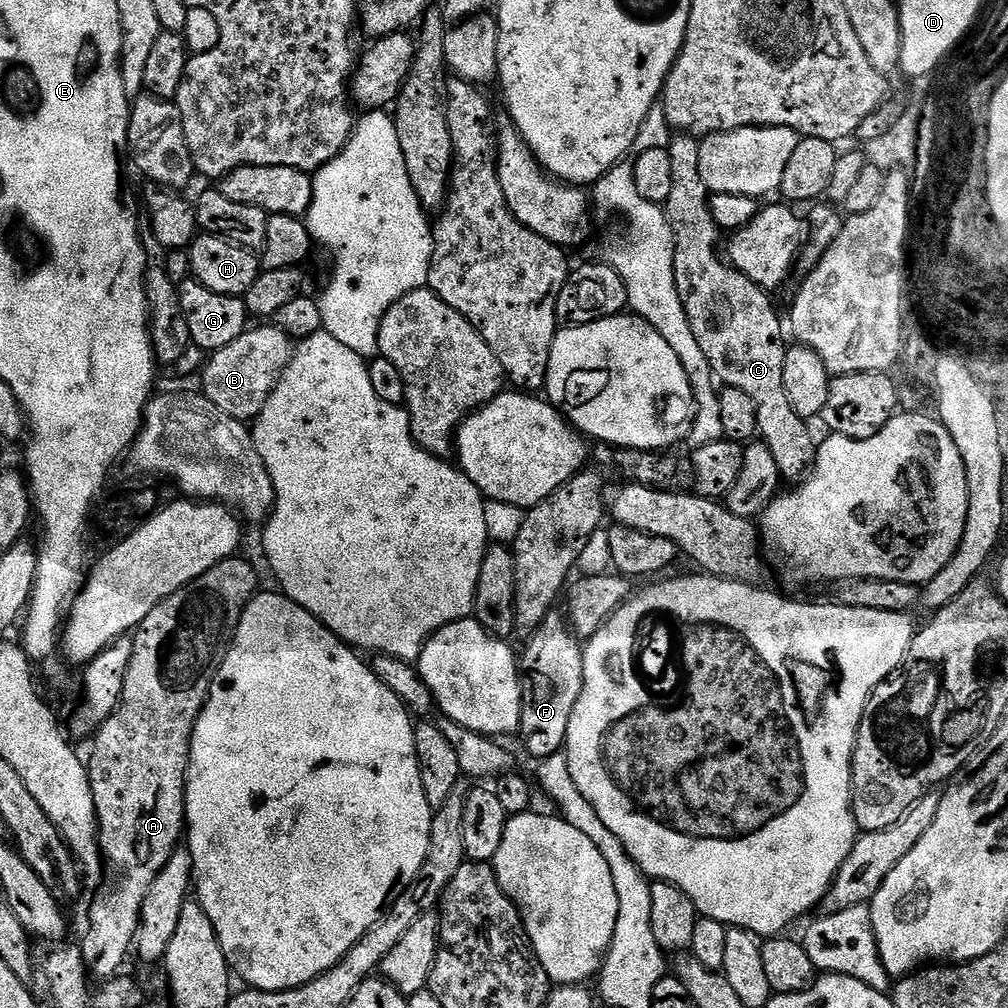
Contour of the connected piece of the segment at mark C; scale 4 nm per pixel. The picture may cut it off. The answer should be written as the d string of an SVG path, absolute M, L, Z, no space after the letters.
M676 134L671 137L667 148L670 154L670 167L674 173L674 186L670 190L670 198L666 205L670 226L673 227L676 249L674 250L674 277L677 282L678 295L686 310L686 318L690 327L706 354L706 359L713 367L715 379L721 385L743 390L754 398L754 406L758 410L758 436L774 454L778 462L778 470L785 481L799 482L808 475L816 462L817 437L812 437L809 421L804 420L790 406L790 398L786 394L786 386L782 382L782 366L786 362L788 348L784 344L786 324L780 321L776 308L767 291L750 282L746 274L732 267L716 247L721 247L722 230L716 225L714 214L710 210L710 193L706 182L702 182L702 169L698 162L700 157L700 140L691 134Z

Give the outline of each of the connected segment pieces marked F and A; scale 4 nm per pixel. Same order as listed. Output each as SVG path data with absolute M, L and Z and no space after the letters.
M554 610L531 633L528 646L519 657L522 673L521 722L518 738L539 762L561 751L568 742L570 714L578 706L584 685L584 649L563 611Z
M233 558L218 562L218 566L206 570L206 574L202 574L198 578L194 578L186 586L182 586L182 590L170 594L161 604L154 606L154 610L150 610L150 614L146 614L146 618L140 623L140 627L135 629L134 635L131 637L134 654L130 654L130 670L126 670L126 686L122 686L122 698L118 702L114 714L110 714L110 718L106 718L106 722L101 724L94 733L96 745L92 748L92 757L87 757L86 760L88 777L90 778L90 790L94 794L94 806L96 807L96 817L98 818L98 826L100 827L100 835L98 837L100 850L103 859L106 861L107 871L110 873L110 876L112 872L112 876L116 881L109 886L108 892L100 892L93 898L92 905L88 908L88 933L85 934L84 941L79 941L78 944L82 958L85 960L85 966L93 981L110 981L121 975L122 969L120 967L123 966L128 952L130 956L136 942L136 931L140 925L140 911L142 910L142 902L146 898L146 893L150 890L150 885L153 884L154 878L158 878L162 866L166 866L166 862L170 862L170 858L181 847L182 837L186 832L184 781L188 779L192 731L196 725L196 719L200 716L200 711L204 708L210 686L214 682L214 678L226 658L228 647L232 644L233 638L236 637L238 622L242 622L242 614L246 610L246 606L258 592L255 570L246 561L240 559Z

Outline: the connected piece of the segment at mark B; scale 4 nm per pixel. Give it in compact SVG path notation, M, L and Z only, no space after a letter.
M274 324L251 327L237 341L211 355L201 375L203 395L236 420L253 421L276 388L293 351L291 337Z

